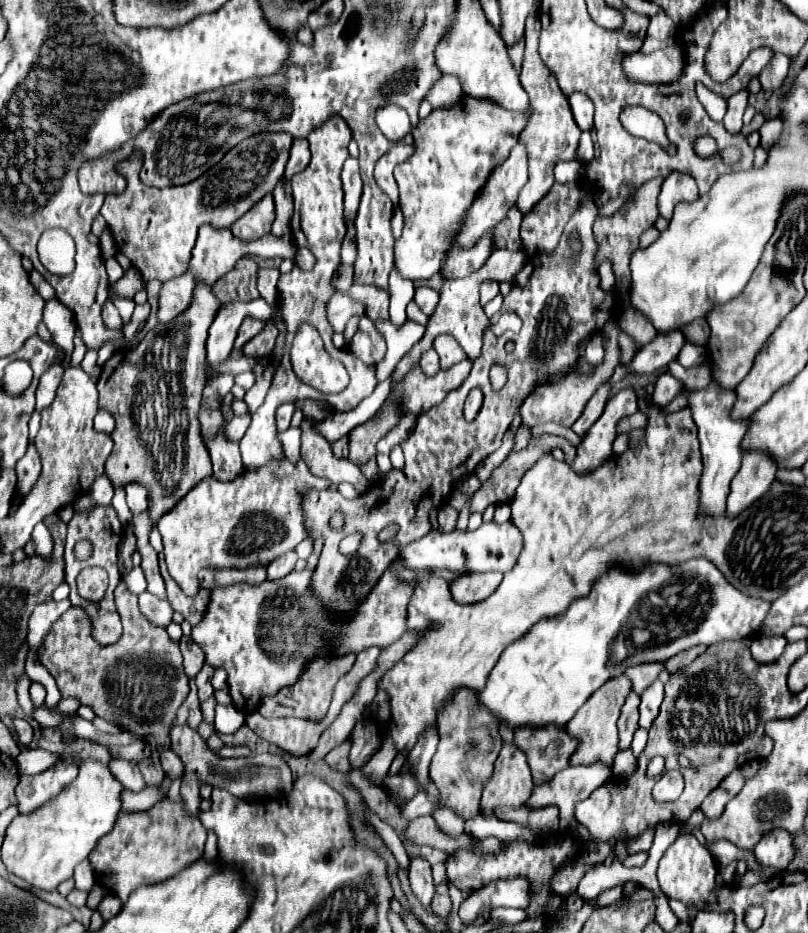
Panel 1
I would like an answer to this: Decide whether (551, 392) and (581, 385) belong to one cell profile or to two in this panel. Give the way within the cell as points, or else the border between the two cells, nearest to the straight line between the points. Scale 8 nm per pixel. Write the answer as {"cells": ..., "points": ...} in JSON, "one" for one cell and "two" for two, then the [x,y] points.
{"cells":"one","points":[[566,384]]}

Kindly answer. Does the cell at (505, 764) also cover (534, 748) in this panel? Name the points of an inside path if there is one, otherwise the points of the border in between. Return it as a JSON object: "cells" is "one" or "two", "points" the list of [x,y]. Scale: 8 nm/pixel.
{"cells":"two","points":[[515,745],[519,750],[522,750],[525,753],[527,764],[529,765],[532,774],[532,781],[534,786]]}

